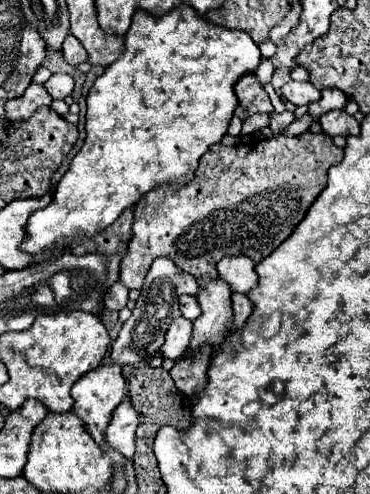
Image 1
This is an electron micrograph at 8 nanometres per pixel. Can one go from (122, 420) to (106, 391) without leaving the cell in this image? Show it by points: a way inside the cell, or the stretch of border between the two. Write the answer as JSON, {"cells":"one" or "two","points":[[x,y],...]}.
{"cells":"two","points":[[125,460],[118,450],[108,447],[105,440],[105,430],[110,424],[115,408],[127,398]]}

